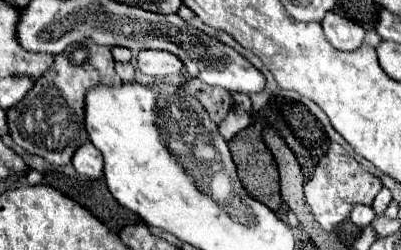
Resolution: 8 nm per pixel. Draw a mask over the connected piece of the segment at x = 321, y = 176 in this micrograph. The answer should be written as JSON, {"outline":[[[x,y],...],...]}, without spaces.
{"outline":[[[333,143],[317,163],[311,181],[305,185],[305,199],[319,225],[327,231],[333,231],[349,217],[351,205],[371,205],[381,187],[383,183],[379,177],[363,169],[341,145]]]}

